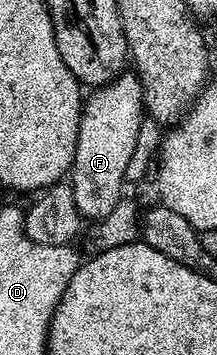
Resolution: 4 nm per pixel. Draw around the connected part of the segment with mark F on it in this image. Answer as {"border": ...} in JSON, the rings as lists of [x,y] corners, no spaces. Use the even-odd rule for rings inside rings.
{"border":[[[126,70],[109,84],[94,87],[81,110],[75,158],[71,169],[71,187],[75,206],[86,221],[107,218],[122,200],[121,184],[126,183],[127,164],[135,154],[141,122],[146,119],[145,95],[141,79]],[[73,176],[73,180],[72,180]]]}

